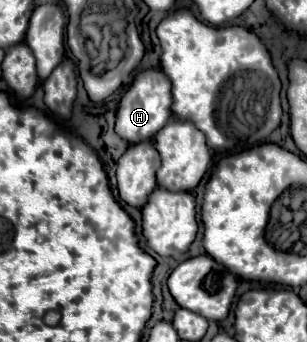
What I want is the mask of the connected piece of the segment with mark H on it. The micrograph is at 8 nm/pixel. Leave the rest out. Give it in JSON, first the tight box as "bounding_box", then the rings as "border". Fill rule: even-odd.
{"bounding_box":[116,67,172,143],"border":[[[152,67],[140,71],[128,91],[122,95],[118,109],[116,109],[116,133],[126,139],[128,143],[138,143],[144,139],[154,139],[154,133],[162,129],[162,125],[172,115],[172,97],[170,97],[170,79],[164,71]]]}

